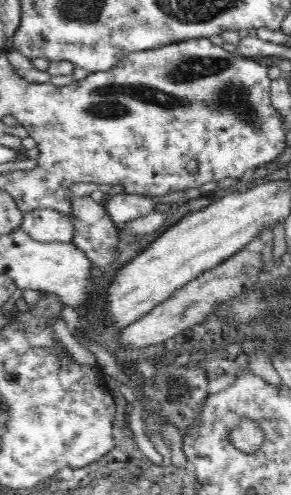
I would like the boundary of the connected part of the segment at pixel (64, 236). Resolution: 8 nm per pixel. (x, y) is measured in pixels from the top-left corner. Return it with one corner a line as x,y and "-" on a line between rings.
52,208
26,211
21,228
36,242
72,243
74,225
70,216

